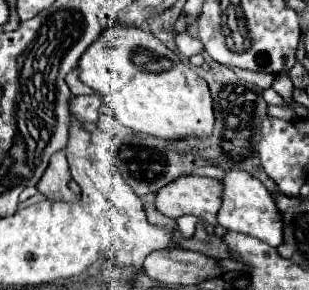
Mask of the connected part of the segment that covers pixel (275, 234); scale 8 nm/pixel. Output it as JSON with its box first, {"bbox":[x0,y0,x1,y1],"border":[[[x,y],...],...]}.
{"bbox":[217,171,283,247],"border":[[[225,171],[225,173],[227,175],[223,179],[225,183],[223,205],[221,205],[221,213],[217,215],[219,225],[225,227],[227,231],[251,235],[267,245],[279,247],[283,243],[283,221],[273,201],[273,195],[265,189],[265,185],[259,179],[249,177],[249,173],[241,173],[241,171]]]}

